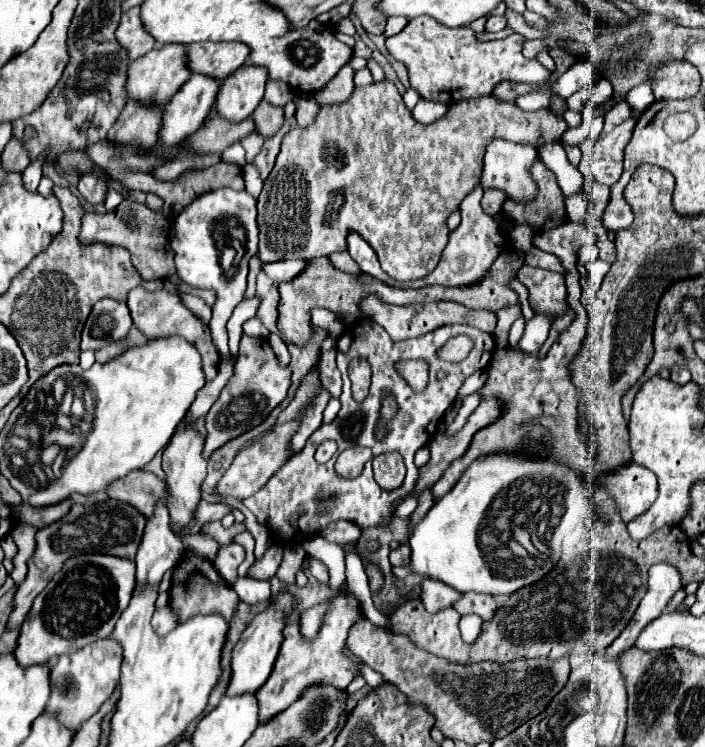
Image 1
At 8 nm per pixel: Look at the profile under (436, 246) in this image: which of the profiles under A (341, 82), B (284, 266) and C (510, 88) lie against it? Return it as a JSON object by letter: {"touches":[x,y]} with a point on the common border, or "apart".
{"A":{"touches":[339,102]},"B":{"touches":[285,259]},"C":{"touches":[502,99]}}

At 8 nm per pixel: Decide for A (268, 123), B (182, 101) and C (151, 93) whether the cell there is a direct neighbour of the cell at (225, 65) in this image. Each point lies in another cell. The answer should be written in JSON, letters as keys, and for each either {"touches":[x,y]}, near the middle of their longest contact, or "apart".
{"A":"apart","B":{"touches":[207,75]},"C":{"touches":[187,60]}}

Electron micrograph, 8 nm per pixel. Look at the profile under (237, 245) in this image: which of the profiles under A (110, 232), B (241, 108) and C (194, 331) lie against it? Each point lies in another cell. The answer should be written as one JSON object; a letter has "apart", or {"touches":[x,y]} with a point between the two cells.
{"A":{"touches":[173,258]},"B":"apart","C":{"touches":[213,343]}}

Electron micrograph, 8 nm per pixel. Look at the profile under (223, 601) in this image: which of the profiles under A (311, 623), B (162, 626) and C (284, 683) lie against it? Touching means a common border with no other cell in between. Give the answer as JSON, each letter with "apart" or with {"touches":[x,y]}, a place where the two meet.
{"A":"apart","B":{"touches":[175,612]},"C":"apart"}

